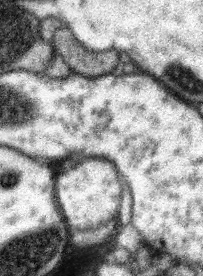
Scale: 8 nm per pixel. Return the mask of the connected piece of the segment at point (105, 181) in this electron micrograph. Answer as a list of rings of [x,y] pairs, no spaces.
[[[105,158],[83,159],[75,167],[69,167],[69,171],[61,171],[58,175],[59,200],[70,228],[95,229],[117,216],[121,203],[121,181],[115,166]]]

